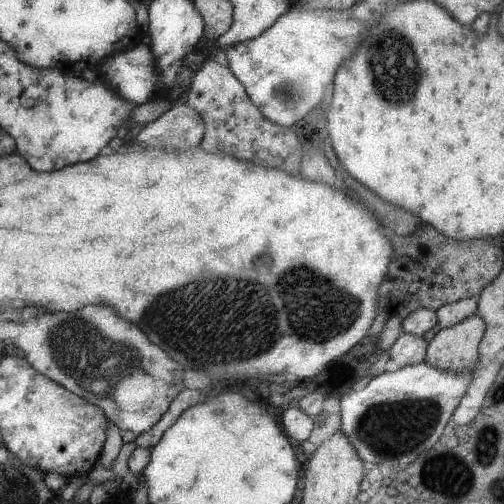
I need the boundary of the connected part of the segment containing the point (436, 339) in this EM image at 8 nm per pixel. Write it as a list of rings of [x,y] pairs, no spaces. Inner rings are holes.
[[[475,312],[461,322],[450,327],[440,329],[427,343],[424,352],[424,362],[442,371],[461,373],[471,371],[477,362],[478,346],[483,336],[485,325],[483,319]]]

